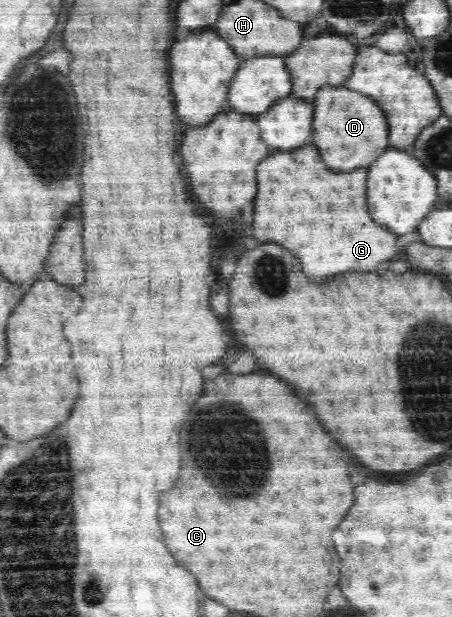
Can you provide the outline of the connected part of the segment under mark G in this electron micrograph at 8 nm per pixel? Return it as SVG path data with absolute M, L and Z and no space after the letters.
M303 146L299 150L289 150L289 152L277 152L265 160L261 160L259 168L257 168L257 182L259 182L259 192L255 196L255 216L253 216L253 232L255 232L255 238L259 242L277 242L281 246L285 246L287 250L291 250L299 260L301 260L301 266L303 266L303 272L311 278L315 278L313 282L323 282L327 276L333 276L333 274L341 274L341 272L375 272L375 268L393 258L399 248L397 248L397 236L391 234L389 230L385 230L383 226L375 224L373 218L369 216L369 208L367 208L367 200L365 200L365 184L367 184L367 168L357 168L353 172L331 172L327 170L327 166L323 164L323 160L319 158L319 152L315 150L315 146Z

